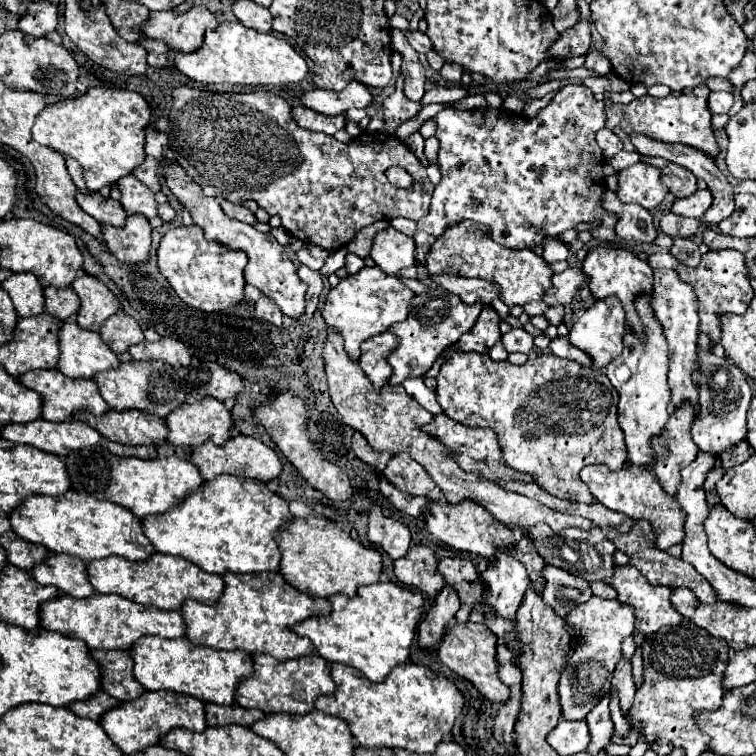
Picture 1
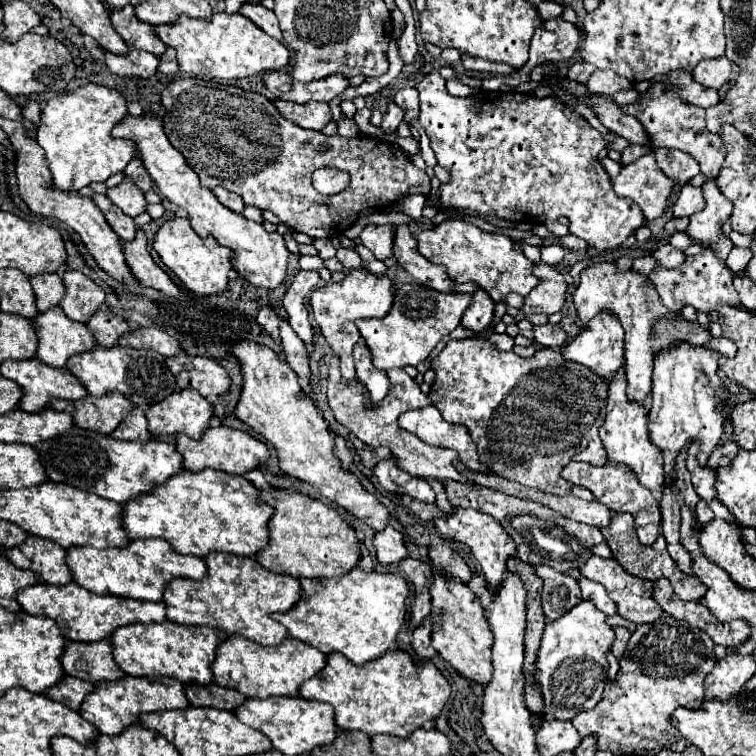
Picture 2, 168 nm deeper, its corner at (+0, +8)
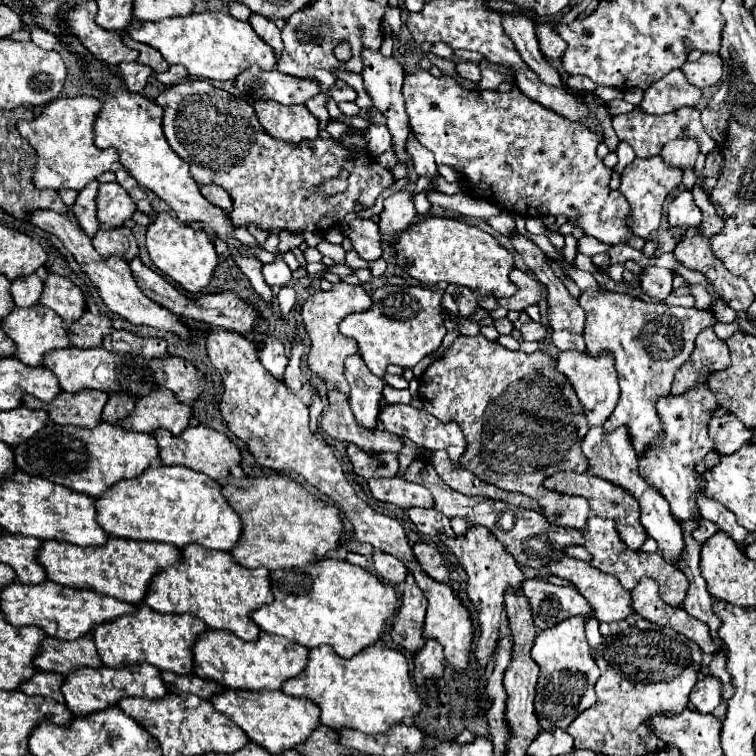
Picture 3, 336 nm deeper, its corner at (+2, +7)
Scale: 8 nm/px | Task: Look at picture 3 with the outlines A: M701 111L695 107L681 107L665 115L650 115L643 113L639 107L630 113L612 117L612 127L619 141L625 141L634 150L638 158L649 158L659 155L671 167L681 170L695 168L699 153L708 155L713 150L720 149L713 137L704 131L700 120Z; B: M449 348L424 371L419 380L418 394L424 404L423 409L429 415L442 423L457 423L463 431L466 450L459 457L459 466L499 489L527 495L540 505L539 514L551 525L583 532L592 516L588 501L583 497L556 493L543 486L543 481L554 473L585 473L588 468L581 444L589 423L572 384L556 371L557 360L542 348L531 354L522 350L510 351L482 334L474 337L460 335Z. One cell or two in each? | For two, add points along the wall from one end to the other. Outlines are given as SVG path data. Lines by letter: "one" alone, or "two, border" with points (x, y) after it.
A: two, border (701, 152), (693, 138), (682, 137), (669, 141), (659, 154)
B: one

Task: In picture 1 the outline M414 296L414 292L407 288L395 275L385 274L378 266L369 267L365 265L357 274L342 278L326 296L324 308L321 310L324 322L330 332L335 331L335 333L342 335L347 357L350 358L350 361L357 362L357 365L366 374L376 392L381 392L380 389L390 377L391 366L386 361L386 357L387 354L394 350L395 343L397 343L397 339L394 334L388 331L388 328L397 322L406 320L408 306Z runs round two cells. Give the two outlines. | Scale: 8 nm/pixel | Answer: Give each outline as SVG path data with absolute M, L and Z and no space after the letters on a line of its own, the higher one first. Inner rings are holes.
M363 266L357 274L342 278L328 292L321 315L329 331L342 335L350 361L357 362L360 345L373 336L387 332L397 322L406 320L408 306L415 294L395 275L385 274L378 266Z
M390 331L382 332L377 336L365 340L360 345L360 354L357 361L360 369L370 380L371 386L376 392L387 383L390 377L391 366L386 361L387 354L394 350L397 339Z

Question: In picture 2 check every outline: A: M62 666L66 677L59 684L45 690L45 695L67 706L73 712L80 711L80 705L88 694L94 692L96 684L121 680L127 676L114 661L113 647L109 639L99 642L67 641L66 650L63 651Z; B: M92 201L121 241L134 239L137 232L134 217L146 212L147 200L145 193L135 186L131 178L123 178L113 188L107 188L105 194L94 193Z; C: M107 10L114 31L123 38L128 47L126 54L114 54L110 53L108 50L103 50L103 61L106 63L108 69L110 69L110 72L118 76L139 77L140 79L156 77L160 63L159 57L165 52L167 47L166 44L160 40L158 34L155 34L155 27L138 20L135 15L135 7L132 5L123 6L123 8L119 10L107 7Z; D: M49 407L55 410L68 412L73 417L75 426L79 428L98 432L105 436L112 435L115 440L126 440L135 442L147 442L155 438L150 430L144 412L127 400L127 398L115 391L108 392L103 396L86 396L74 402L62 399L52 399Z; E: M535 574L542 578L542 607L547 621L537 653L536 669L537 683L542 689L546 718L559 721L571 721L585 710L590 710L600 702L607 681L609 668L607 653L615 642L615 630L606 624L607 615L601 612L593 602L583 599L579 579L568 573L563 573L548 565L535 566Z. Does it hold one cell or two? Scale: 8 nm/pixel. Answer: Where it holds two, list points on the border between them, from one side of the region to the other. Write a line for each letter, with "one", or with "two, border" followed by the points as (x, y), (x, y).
A: two, border (66, 675), (74, 675), (90, 681), (94, 685)
B: two, border (104, 194), (119, 208), (133, 219)
C: two, border (127, 45), (134, 45), (159, 56)
D: two, border (135, 408), (121, 420), (111, 432), (112, 434)
E: two, border (582, 600), (560, 617), (547, 622)

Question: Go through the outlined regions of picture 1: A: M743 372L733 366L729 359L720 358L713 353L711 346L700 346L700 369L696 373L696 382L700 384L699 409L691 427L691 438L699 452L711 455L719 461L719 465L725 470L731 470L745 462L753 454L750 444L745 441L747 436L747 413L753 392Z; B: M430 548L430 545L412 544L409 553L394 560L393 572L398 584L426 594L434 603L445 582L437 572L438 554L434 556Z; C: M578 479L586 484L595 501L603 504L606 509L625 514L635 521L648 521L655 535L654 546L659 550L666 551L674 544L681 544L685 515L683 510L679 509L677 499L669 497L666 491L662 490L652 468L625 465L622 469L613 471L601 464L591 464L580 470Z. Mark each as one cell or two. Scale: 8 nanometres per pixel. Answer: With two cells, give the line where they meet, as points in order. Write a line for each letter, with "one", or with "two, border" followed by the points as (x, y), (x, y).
A: two, border (744, 440), (742, 439), (728, 450), (719, 461)
B: one
C: one

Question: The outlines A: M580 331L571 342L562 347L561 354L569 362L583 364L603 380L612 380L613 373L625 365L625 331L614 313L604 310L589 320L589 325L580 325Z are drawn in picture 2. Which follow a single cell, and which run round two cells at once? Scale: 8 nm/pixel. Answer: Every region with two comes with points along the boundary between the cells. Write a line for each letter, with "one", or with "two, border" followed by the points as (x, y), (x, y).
A: one

